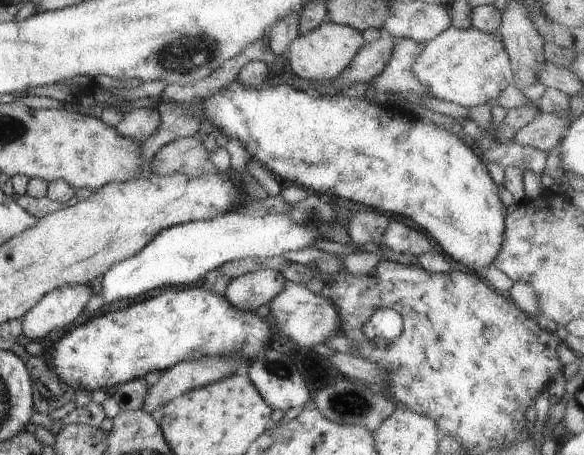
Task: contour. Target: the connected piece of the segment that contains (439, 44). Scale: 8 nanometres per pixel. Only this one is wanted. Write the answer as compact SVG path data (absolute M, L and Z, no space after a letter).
M449 26L440 32L435 38L428 40L423 46L423 50L417 54L415 62L409 66L417 82L427 88L429 97L439 98L451 104L459 104L465 108L482 105L497 98L498 94L513 83L513 73L511 72L511 61L505 52L503 42L497 34L485 34L471 26Z

